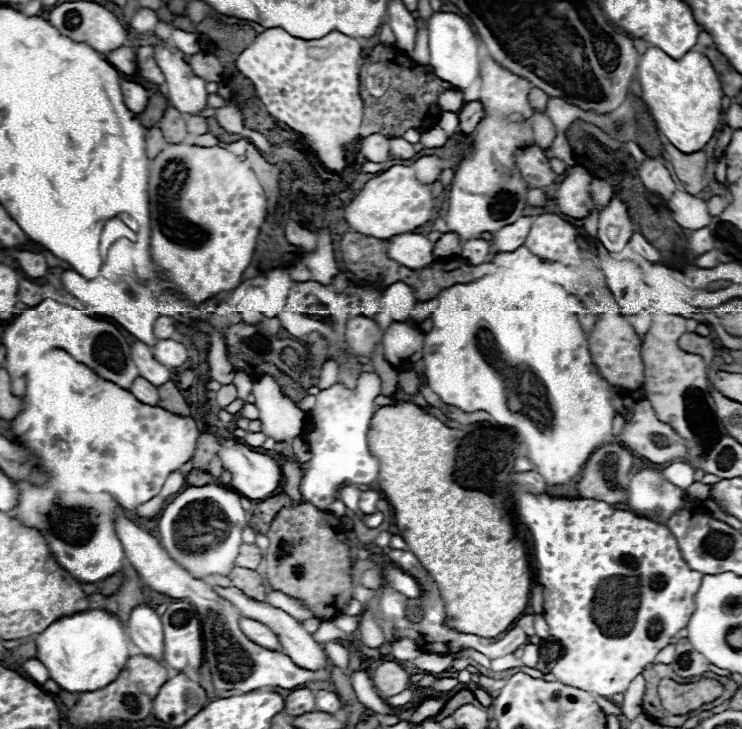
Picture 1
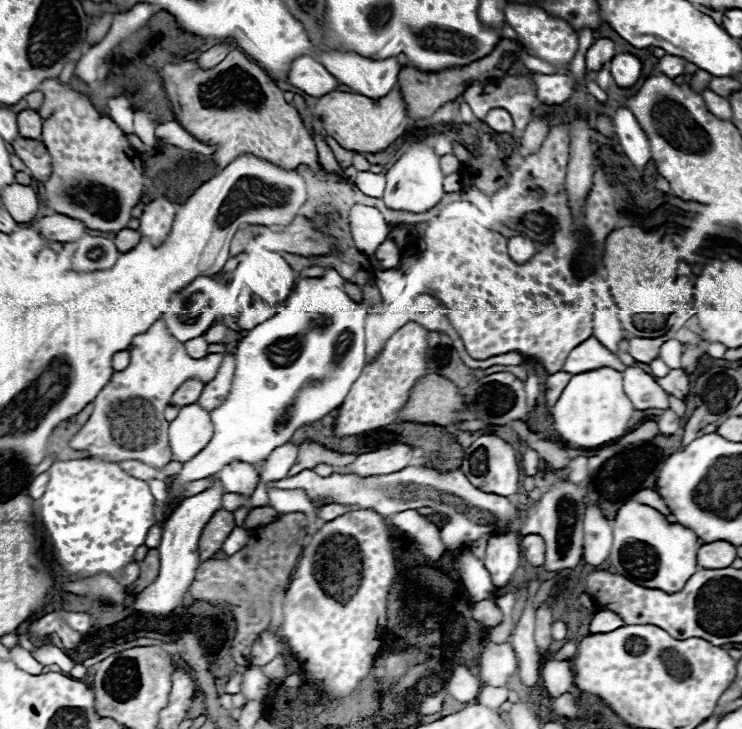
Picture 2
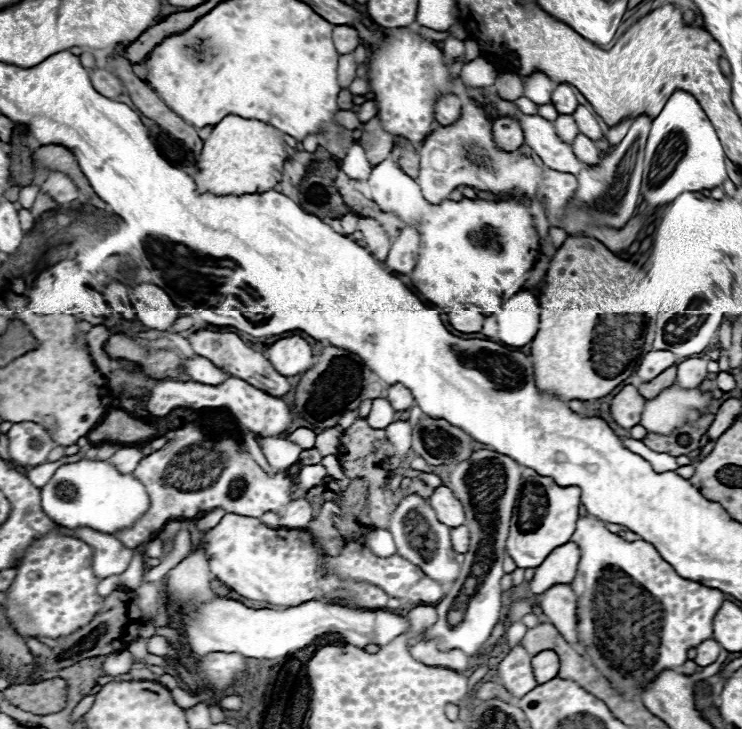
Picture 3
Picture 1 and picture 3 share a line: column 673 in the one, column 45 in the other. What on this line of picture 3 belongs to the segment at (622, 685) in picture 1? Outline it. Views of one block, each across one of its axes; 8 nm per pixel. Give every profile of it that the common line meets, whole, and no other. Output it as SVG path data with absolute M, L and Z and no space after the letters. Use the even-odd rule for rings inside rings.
M50 530L48 534L36 538L26 550L22 562L16 566L16 578L12 586L6 590L6 618L12 630L24 638L62 638L70 636L76 630L84 628L92 622L104 608L104 598L96 592L100 578L92 570L92 548L70 536L60 534L58 530Z

